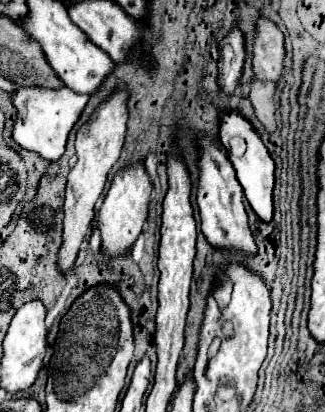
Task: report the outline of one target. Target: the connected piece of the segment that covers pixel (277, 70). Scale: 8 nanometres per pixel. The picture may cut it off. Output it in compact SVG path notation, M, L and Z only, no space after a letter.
M257 17L253 39L253 73L261 81L277 81L283 75L283 33L267 17Z

